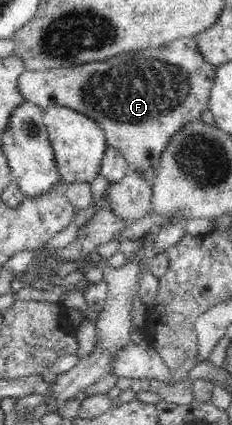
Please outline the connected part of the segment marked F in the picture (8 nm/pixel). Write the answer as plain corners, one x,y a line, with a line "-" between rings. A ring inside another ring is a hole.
194,37
171,41
167,47
131,51
109,61
91,61
63,69
25,71
19,76
18,90
27,100
41,109
63,106
89,116
99,124
107,137
107,144
118,149
127,161
129,172
142,173
159,167
163,151
171,137
190,121
199,120
201,112
209,111
208,99
215,79
216,66
203,59

